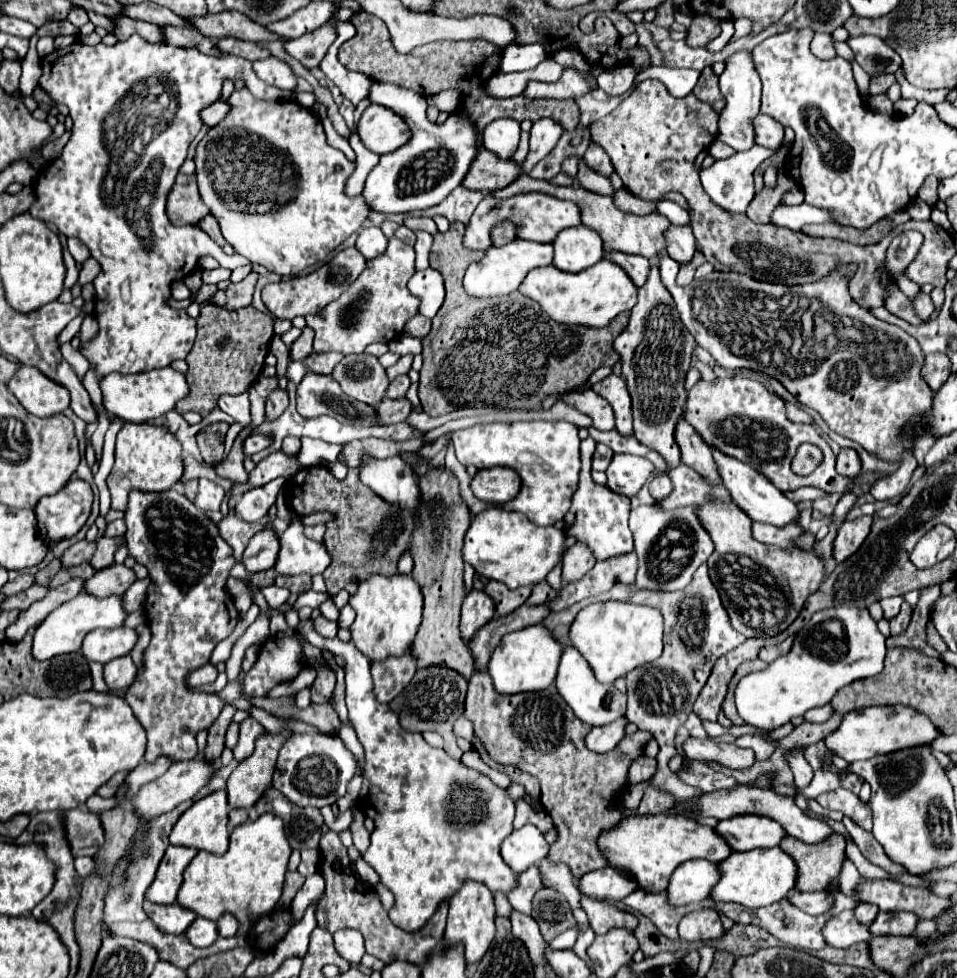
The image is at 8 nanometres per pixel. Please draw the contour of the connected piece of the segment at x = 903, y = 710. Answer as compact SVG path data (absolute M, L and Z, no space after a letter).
M874 706L858 712L848 712L842 718L842 724L830 736L826 736L824 744L830 754L836 754L846 762L858 762L878 754L888 754L902 748L930 744L938 736L940 736L938 728L934 728L934 724L914 708L894 706L892 710L892 706Z

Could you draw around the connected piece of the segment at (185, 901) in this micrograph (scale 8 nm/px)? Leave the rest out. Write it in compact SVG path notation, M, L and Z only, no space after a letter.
M262 814L256 822L234 828L230 848L224 856L212 856L208 852L198 852L194 856L178 890L178 904L214 922L224 914L232 914L240 922L238 934L246 936L254 922L274 910L282 894L290 852L292 848L286 840L282 820L274 814Z

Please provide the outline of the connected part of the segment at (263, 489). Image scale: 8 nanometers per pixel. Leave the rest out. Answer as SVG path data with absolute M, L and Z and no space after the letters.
M276 478L276 480L272 480L272 482L264 484L264 486L252 488L250 492L242 494L238 498L238 502L236 502L238 518L248 520L248 522L256 522L256 520L264 518L268 508L276 502L276 496L282 490L282 486L284 486L284 480Z

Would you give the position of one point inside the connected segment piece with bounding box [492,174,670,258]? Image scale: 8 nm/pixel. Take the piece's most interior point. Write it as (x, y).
(644, 235)

